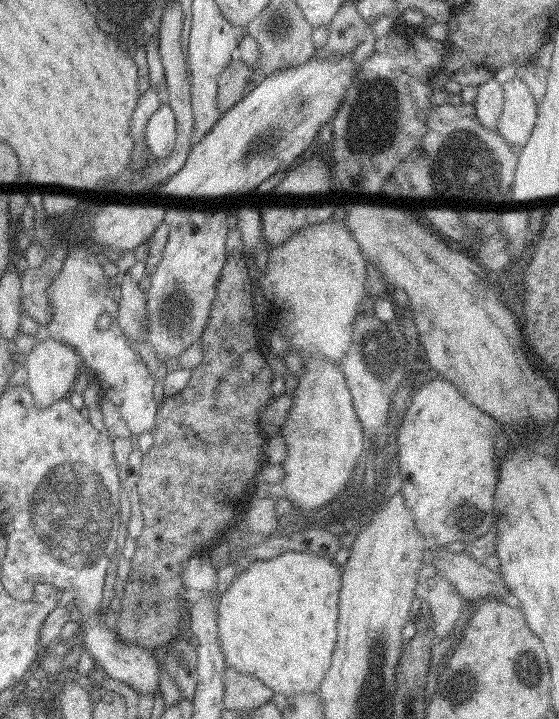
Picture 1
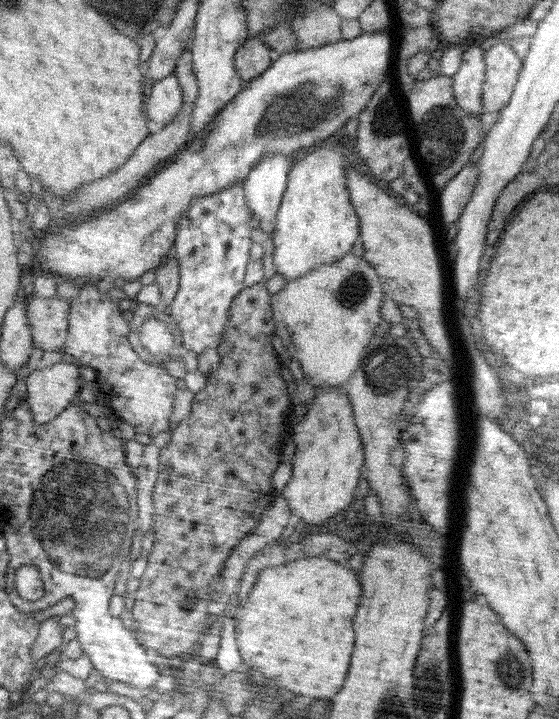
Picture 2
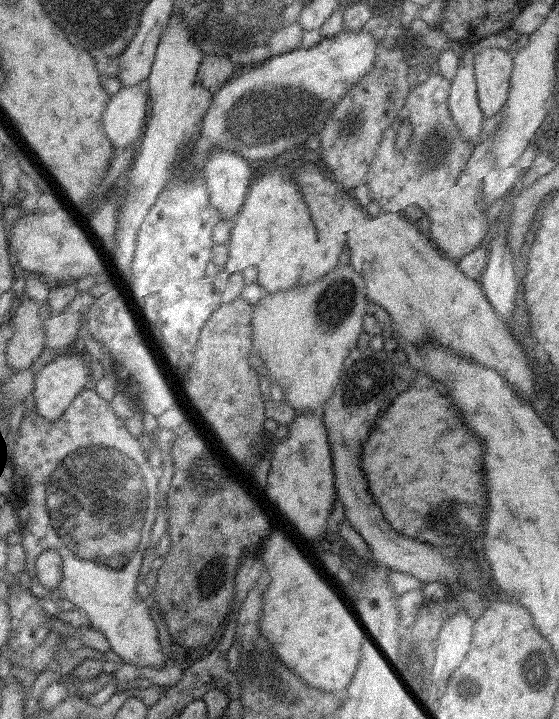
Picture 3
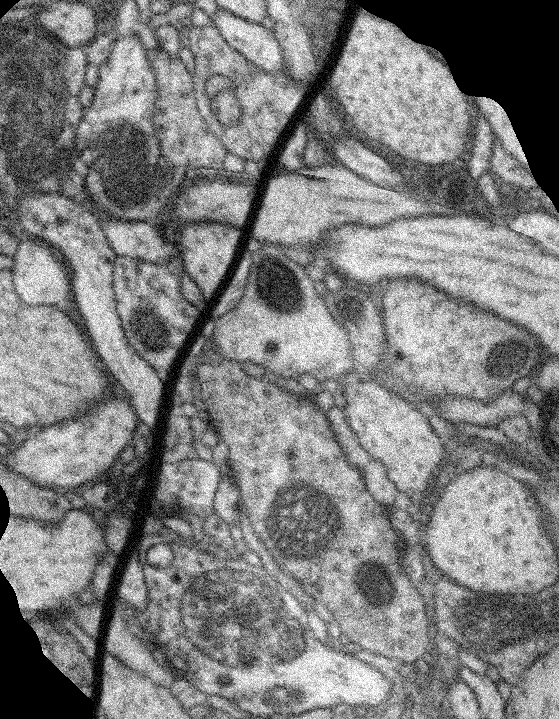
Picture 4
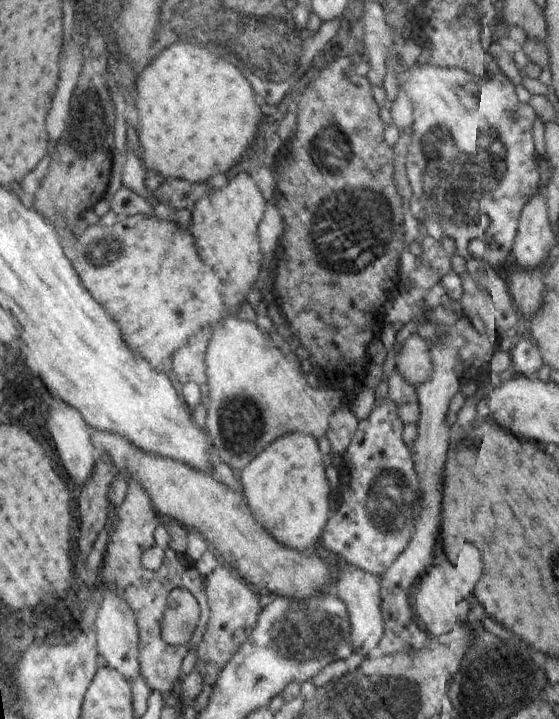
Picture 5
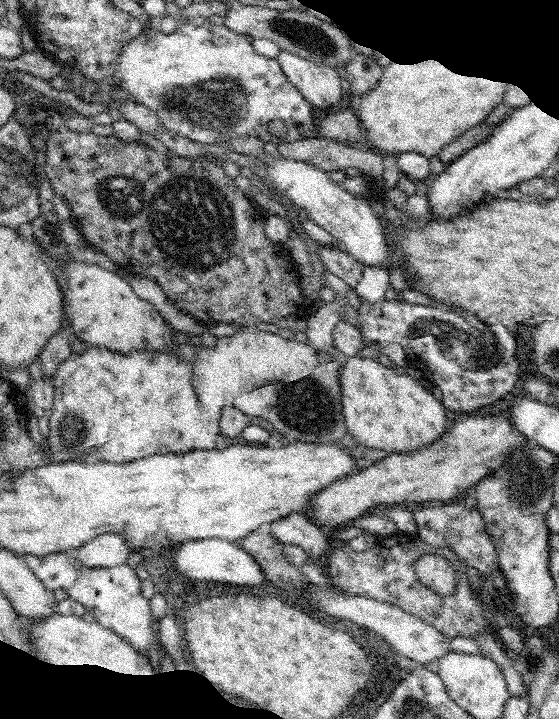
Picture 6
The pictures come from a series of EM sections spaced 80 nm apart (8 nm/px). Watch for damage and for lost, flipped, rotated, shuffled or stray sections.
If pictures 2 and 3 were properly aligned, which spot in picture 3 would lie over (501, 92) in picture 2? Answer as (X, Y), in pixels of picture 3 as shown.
(495, 98)

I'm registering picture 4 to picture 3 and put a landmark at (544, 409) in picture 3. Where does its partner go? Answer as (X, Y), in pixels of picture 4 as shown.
(471, 207)

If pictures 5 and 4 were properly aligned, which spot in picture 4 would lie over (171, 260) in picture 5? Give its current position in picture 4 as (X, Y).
(435, 393)

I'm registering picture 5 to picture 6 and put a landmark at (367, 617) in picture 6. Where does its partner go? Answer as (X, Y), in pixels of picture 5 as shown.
(106, 582)

